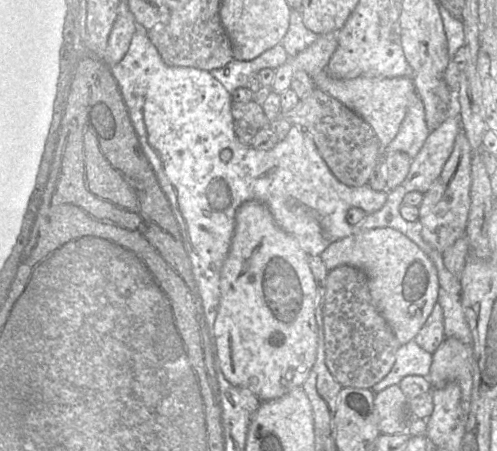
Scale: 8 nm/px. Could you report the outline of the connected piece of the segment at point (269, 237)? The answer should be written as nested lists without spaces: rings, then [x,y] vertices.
[[[250,200],[238,208],[231,246],[221,269],[213,348],[226,379],[248,389],[261,402],[302,387],[316,361],[317,289],[308,257],[297,239],[275,222],[264,203]]]

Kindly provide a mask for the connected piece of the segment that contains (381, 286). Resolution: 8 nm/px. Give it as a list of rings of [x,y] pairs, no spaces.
[[[374,228],[330,244],[320,254],[320,257],[328,271],[341,265],[349,265],[363,270],[368,277],[372,302],[390,326],[399,344],[403,345],[415,339],[437,302],[439,282],[434,264],[413,241],[393,228]]]

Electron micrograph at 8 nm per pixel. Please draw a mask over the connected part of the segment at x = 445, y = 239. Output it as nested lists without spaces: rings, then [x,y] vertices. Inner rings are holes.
[[[460,130],[456,136],[453,150],[445,162],[440,175],[424,194],[423,200],[418,207],[418,221],[422,227],[421,236],[426,243],[441,253],[465,235],[471,204],[471,158],[470,144],[463,130]]]

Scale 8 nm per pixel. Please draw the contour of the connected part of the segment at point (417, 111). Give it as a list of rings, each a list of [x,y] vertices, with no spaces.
[[[416,96],[408,107],[396,136],[384,149],[384,154],[401,151],[413,159],[420,151],[429,133],[423,102],[419,96]]]

